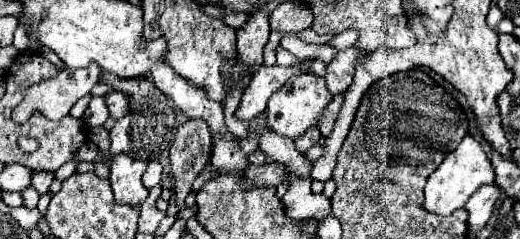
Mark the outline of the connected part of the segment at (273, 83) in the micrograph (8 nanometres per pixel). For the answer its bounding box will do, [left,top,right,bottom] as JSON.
[235,58,315,122]

